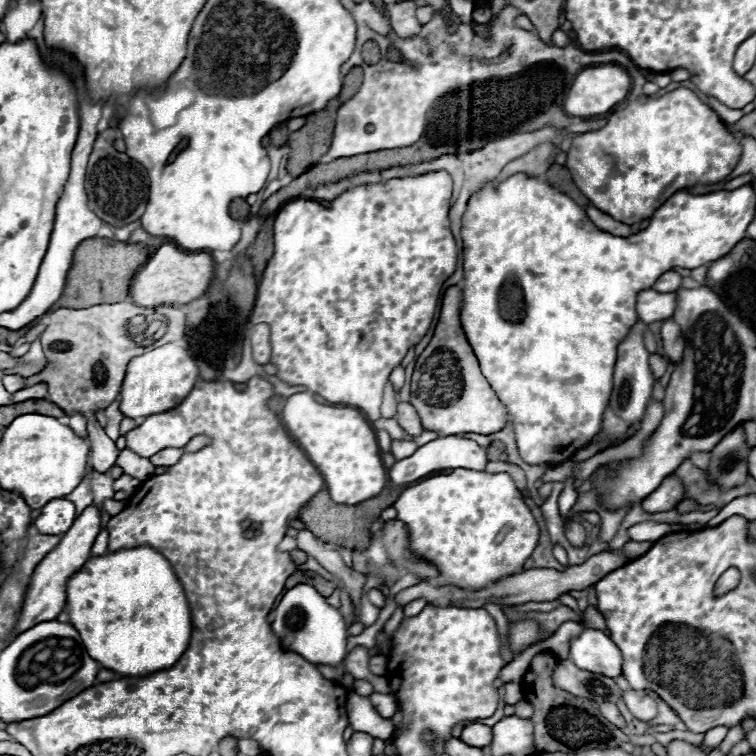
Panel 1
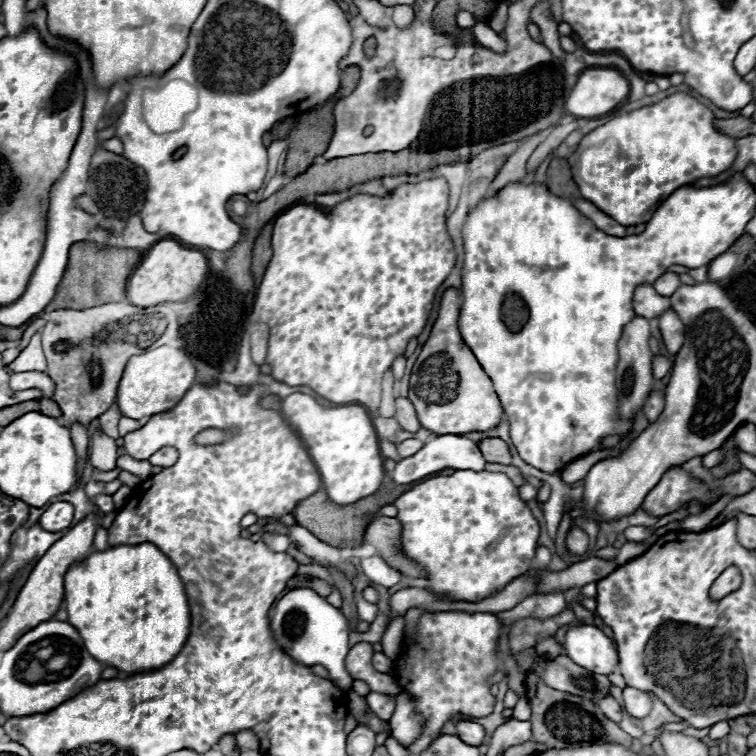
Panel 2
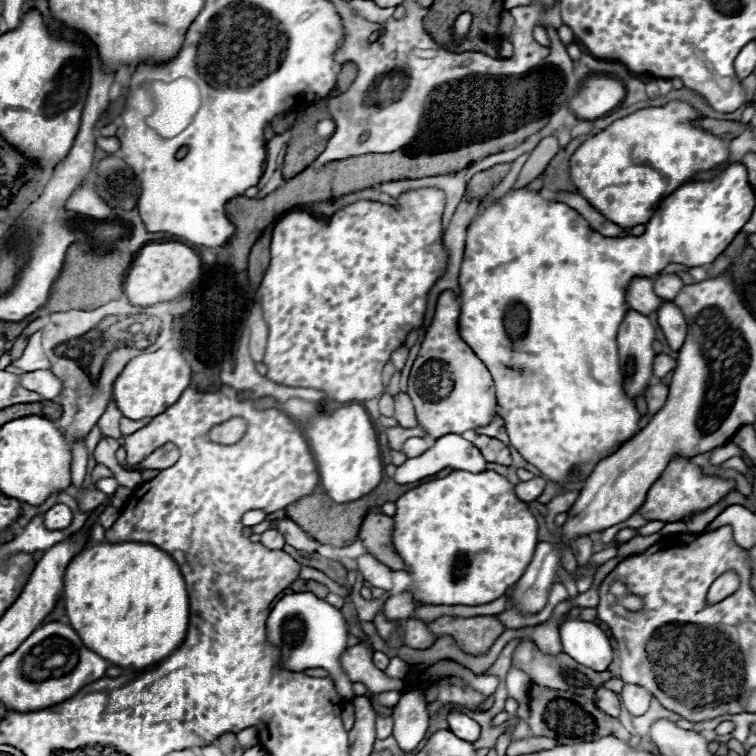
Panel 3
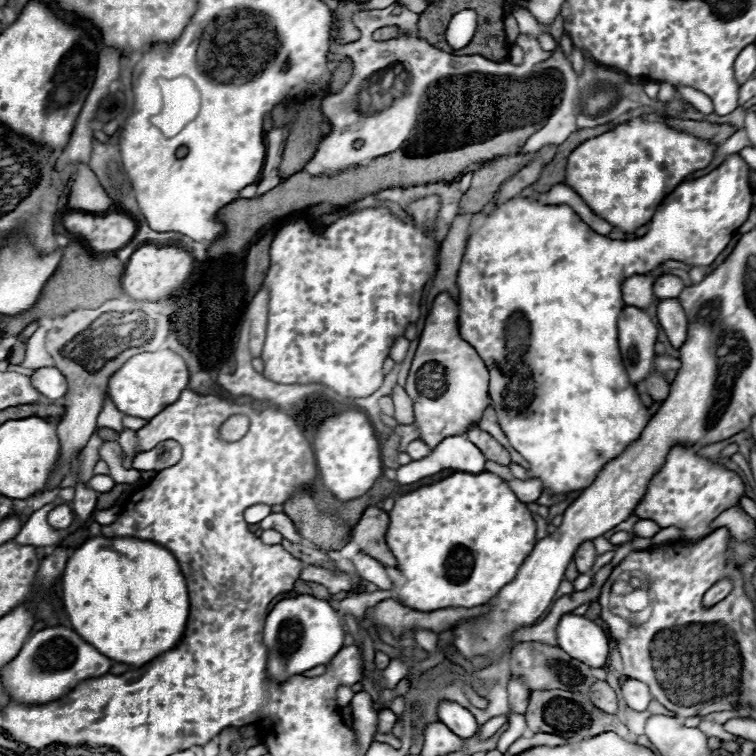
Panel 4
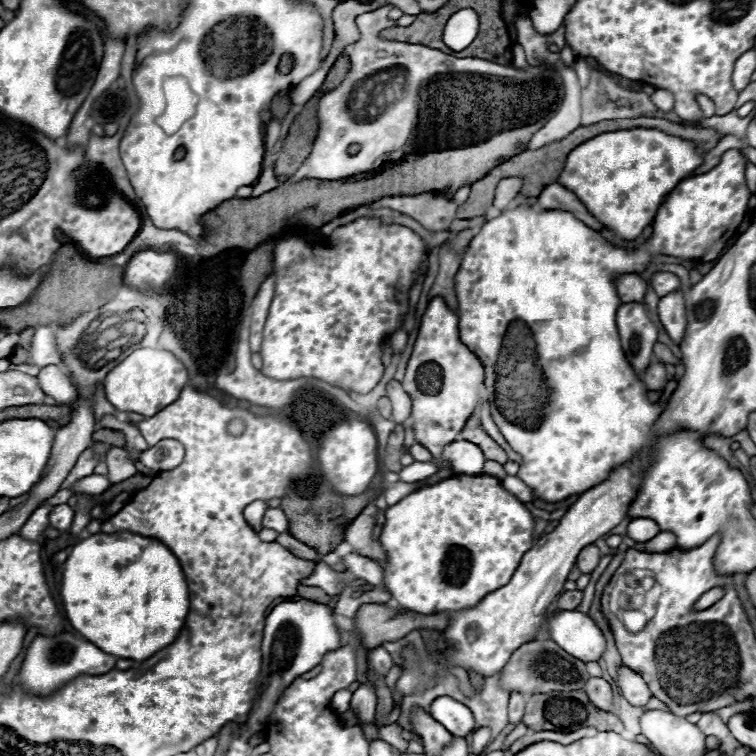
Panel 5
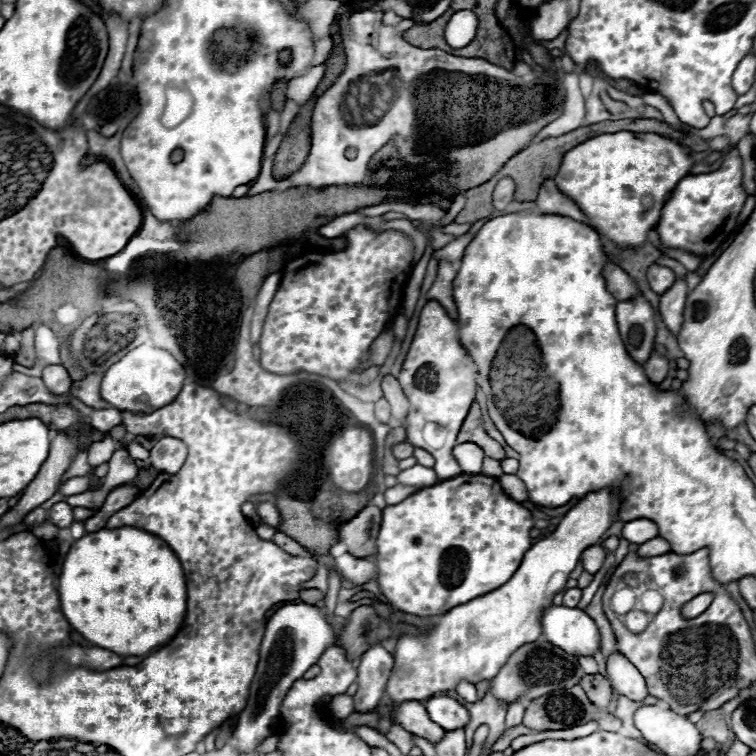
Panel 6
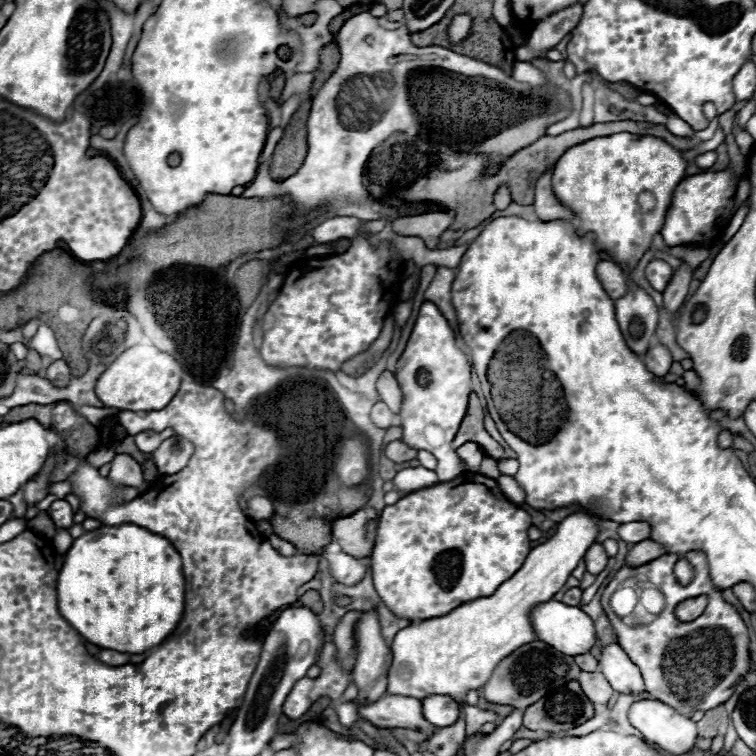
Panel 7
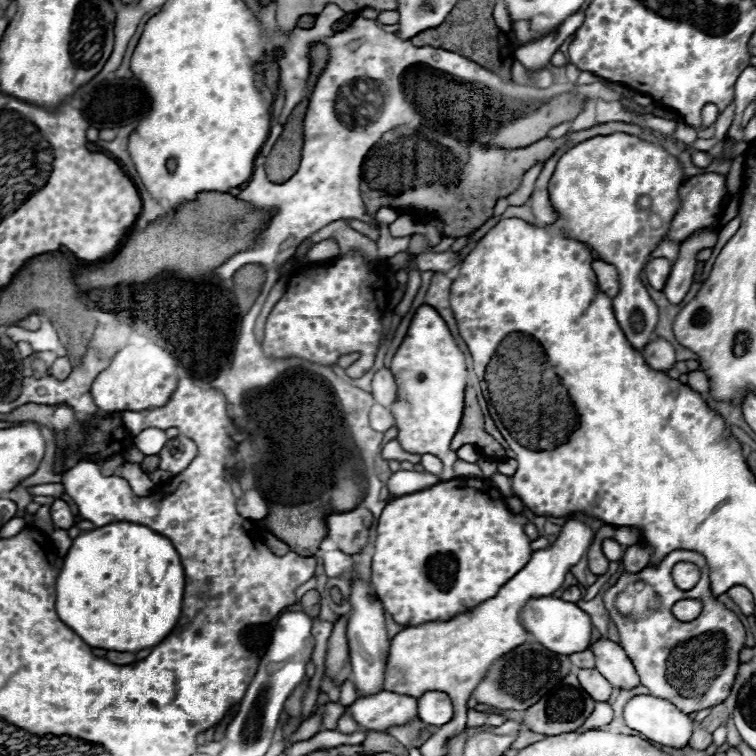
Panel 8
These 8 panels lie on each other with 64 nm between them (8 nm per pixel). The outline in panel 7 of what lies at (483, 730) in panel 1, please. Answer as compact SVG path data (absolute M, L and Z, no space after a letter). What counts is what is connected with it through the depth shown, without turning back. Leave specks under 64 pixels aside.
M442 694L428 696L422 700L422 708L426 720L438 728L452 726L460 720L460 706L450 696L442 696Z

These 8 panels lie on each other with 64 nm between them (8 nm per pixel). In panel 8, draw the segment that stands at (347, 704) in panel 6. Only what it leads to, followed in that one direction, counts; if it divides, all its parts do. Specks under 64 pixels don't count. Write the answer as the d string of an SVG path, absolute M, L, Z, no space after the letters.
M346 706L346 710L344 710L344 714L340 716L340 720L338 720L338 728L336 728L336 730L338 730L338 732L344 732L344 734L352 734L352 732L360 730L360 726L358 726L356 720L352 718L348 706Z

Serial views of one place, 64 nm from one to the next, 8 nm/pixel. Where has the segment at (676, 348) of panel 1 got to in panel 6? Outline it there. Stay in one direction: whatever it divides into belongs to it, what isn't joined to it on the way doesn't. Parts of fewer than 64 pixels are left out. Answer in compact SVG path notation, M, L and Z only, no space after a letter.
M676 280L676 284L664 292L664 296L660 298L660 314L662 314L662 320L664 324L668 326L668 330L678 336L680 328L682 328L682 322L684 322L684 302L686 302L686 294L688 294L688 288L686 288L686 282L684 280Z

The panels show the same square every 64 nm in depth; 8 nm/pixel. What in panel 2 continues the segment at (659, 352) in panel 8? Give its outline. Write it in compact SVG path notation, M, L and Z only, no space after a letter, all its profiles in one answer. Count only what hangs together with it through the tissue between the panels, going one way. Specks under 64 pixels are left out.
M650 392L646 404L644 404L644 414L648 418L648 424L654 424L658 416L664 410L664 394L662 392Z

